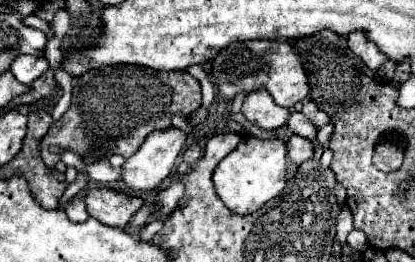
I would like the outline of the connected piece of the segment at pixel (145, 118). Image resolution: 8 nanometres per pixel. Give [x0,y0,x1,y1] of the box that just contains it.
[40,65,202,169]

